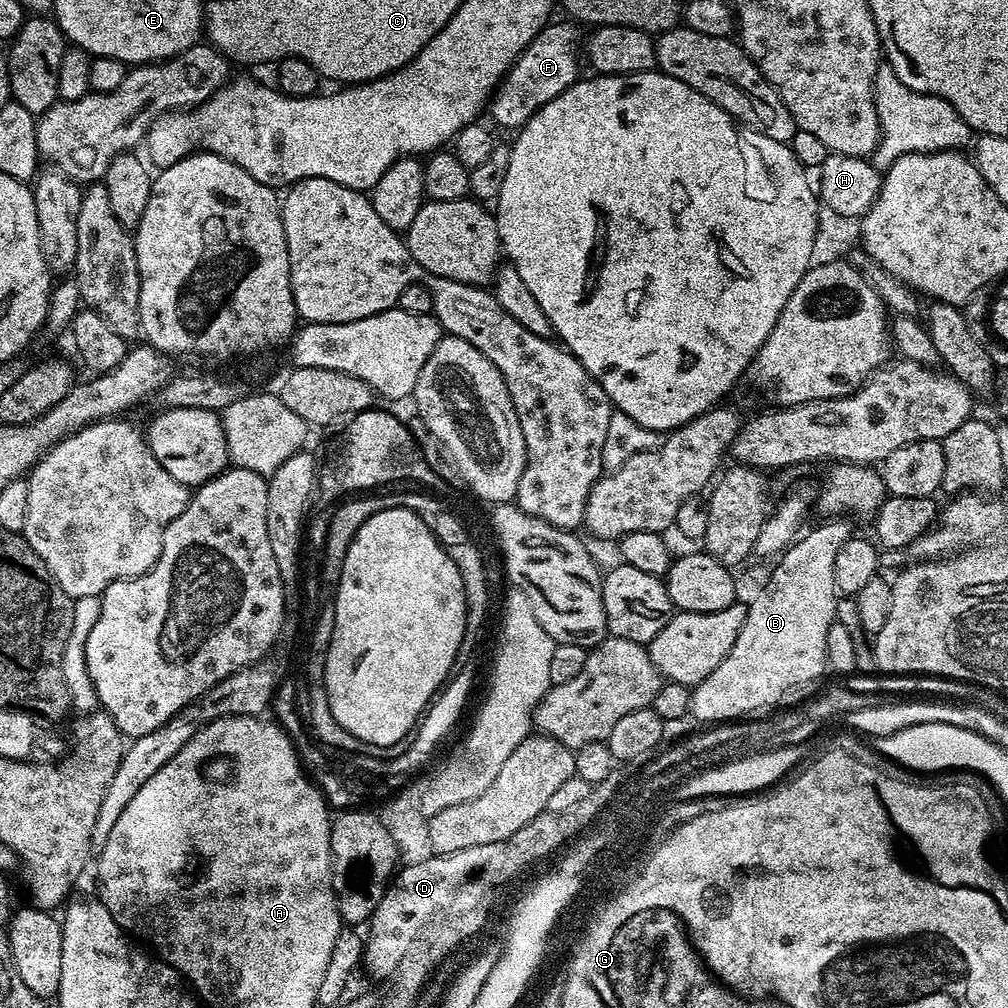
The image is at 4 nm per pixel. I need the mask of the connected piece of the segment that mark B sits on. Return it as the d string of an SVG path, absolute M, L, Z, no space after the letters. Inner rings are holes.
M824 518L819 521L821 524L816 524L812 529L805 531L803 535L792 541L783 552L780 553L775 561L776 569L768 576L768 581L764 584L764 589L757 594L748 604L748 613L742 622L742 630L738 630L738 638L734 638L734 646L730 646L730 650L726 654L726 658L722 658L722 662L718 662L718 666L709 676L700 684L692 688L692 707L691 715L697 716L700 720L708 720L704 722L736 722L741 718L751 717L759 708L768 708L771 704L776 704L791 688L796 688L799 684L808 684L811 680L819 678L828 668L828 655L826 654L826 634L830 631L830 626L837 623L836 616L836 599L838 593L836 583L834 582L834 562L838 559L838 550L842 550L842 546L846 546L848 540L853 539L852 532L853 521L848 518Z

